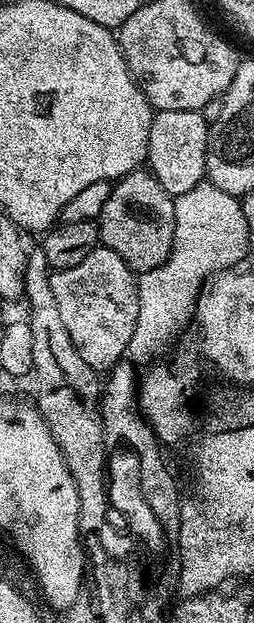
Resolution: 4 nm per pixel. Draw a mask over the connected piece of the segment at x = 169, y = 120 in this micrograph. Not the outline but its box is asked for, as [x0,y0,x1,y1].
[148,110,210,196]

